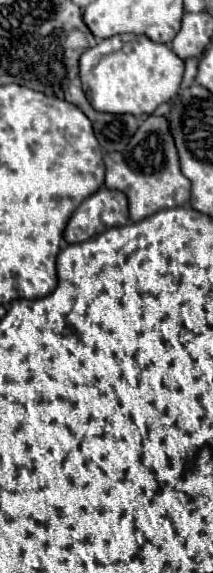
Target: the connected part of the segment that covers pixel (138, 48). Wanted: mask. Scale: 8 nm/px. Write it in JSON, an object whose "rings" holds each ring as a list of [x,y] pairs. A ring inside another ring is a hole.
{"rings":[[[116,34],[106,40],[98,40],[94,48],[88,48],[80,56],[80,80],[86,98],[98,112],[110,114],[134,114],[136,118],[142,114],[152,114],[162,102],[168,102],[176,96],[184,74],[184,62],[166,46],[148,40],[138,34]]]}

